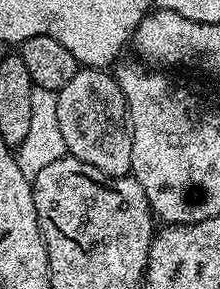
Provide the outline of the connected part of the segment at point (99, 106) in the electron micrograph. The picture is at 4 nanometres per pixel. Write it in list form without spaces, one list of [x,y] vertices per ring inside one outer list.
[[[87,67],[77,68],[74,79],[70,79],[70,83],[66,83],[62,90],[62,124],[64,142],[71,156],[82,163],[90,163],[90,167],[98,167],[98,171],[111,177],[126,177],[131,174],[132,130],[128,123],[128,101],[111,72]]]

